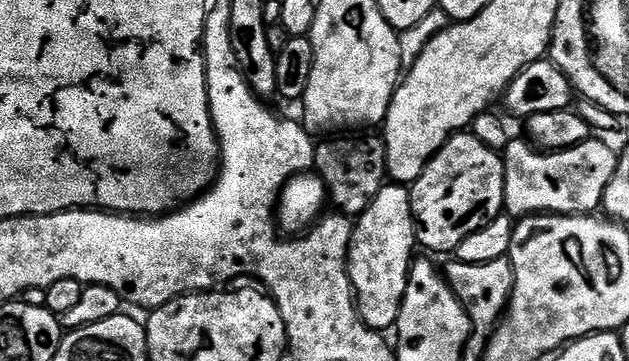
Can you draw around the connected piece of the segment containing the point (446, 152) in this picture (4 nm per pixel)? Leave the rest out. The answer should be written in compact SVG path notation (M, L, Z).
M472 132L453 134L448 143L426 164L422 176L411 183L412 217L418 227L418 242L428 250L454 252L470 232L494 220L504 209L504 159L475 137Z

